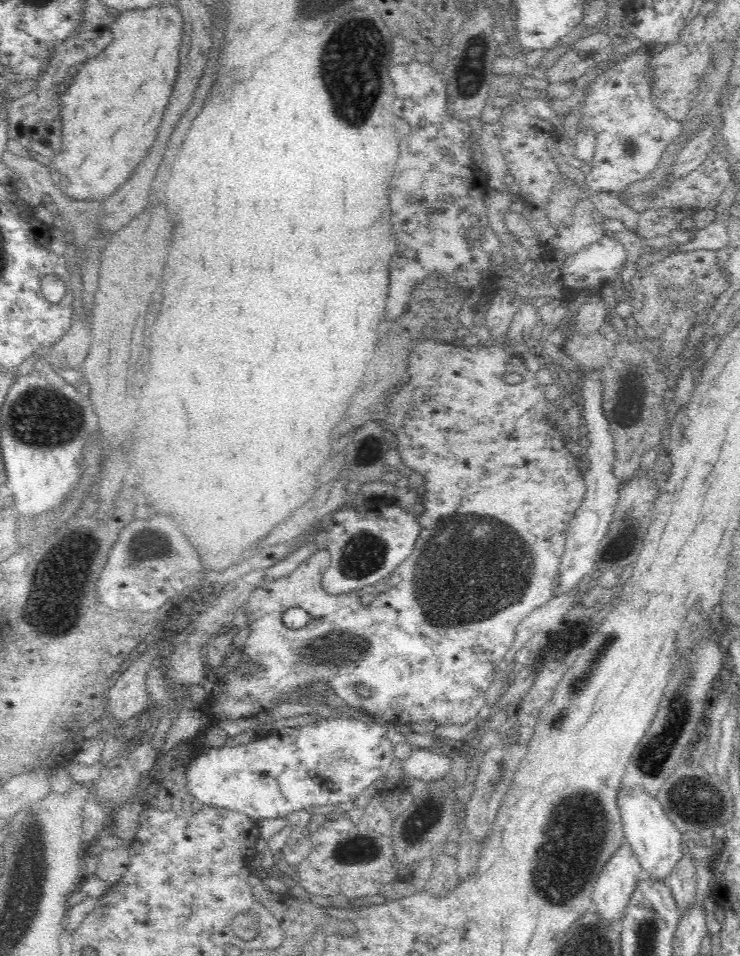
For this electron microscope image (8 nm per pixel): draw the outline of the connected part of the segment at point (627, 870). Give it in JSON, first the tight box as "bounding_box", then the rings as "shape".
{"bounding_box":[594,848,643,922],"shape":[[[618,848],[594,886],[594,902],[600,918],[621,922],[636,883],[643,875],[641,864],[632,848]]]}

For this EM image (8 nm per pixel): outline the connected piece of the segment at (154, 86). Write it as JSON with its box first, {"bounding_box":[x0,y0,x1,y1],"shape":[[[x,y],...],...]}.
{"bounding_box":[46,6,182,201],"shape":[[[176,6],[128,10],[114,22],[114,38],[102,56],[92,56],[79,66],[78,74],[68,80],[64,93],[59,93],[61,106],[62,146],[57,155],[50,157],[46,165],[50,170],[53,191],[61,192],[76,201],[102,200],[116,192],[138,162],[148,154],[156,140],[162,114],[170,100],[176,72],[178,52],[182,44],[182,14]]]}

